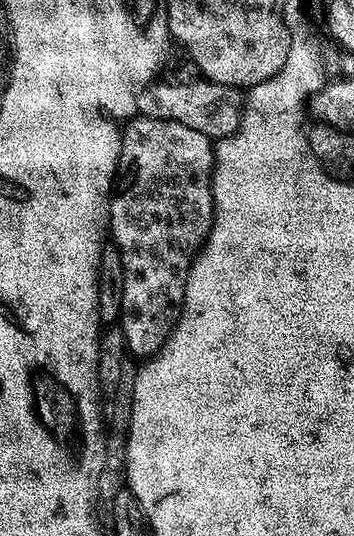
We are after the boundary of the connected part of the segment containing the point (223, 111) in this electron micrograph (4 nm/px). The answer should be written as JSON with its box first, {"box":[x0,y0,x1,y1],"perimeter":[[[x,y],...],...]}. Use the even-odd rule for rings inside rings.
{"box":[135,78,241,142],"perimeter":[[[164,78],[149,84],[136,96],[135,109],[139,115],[155,120],[182,122],[182,126],[190,126],[190,130],[198,130],[198,134],[206,134],[212,137],[213,141],[219,142],[240,131],[241,109],[236,109],[235,102],[227,95],[231,96],[224,85],[216,84],[212,80],[201,78],[189,84],[174,86]]]}

